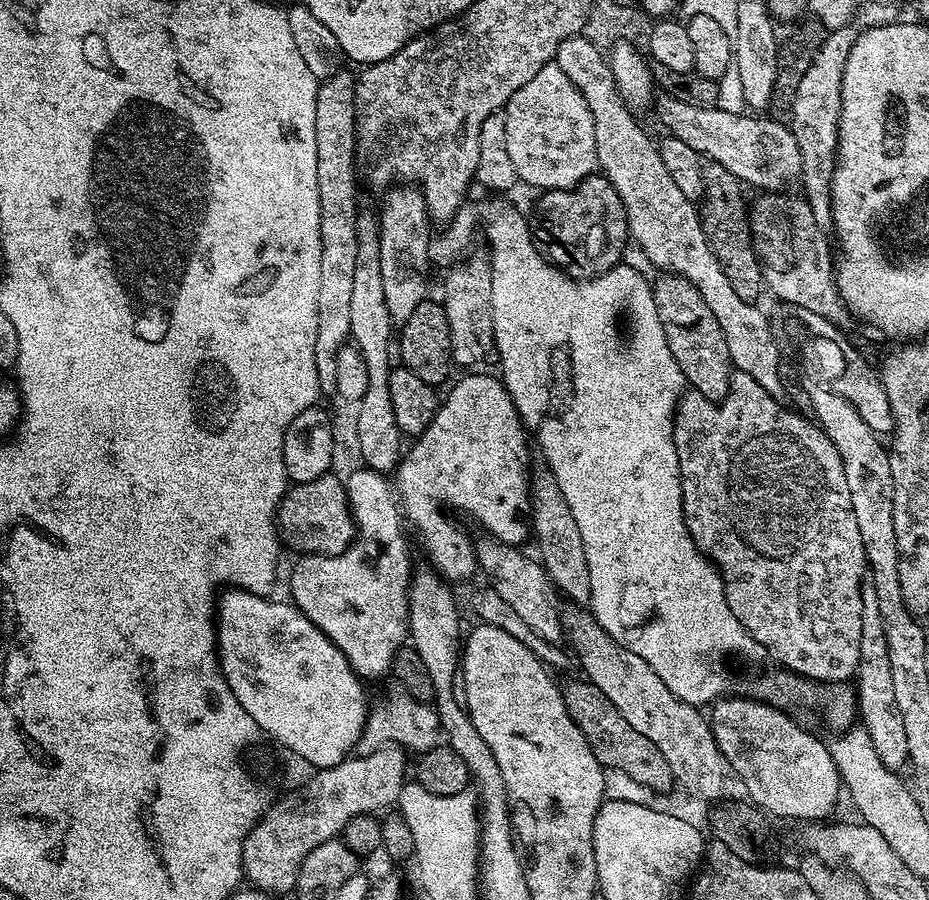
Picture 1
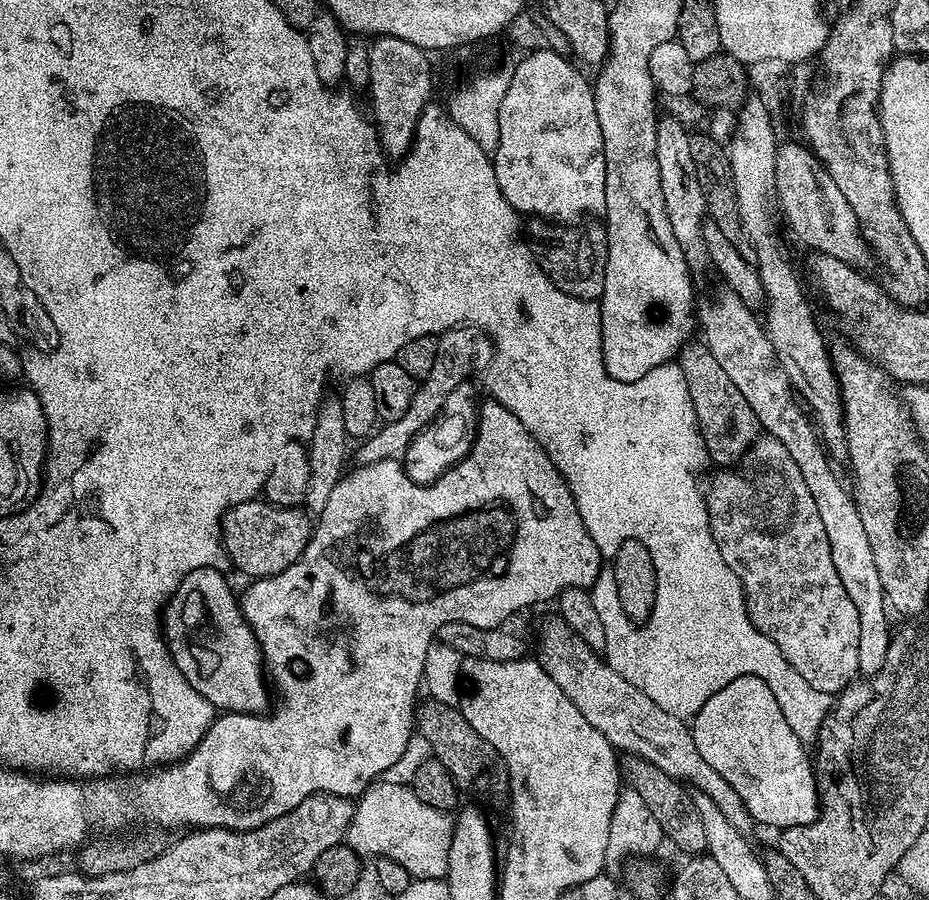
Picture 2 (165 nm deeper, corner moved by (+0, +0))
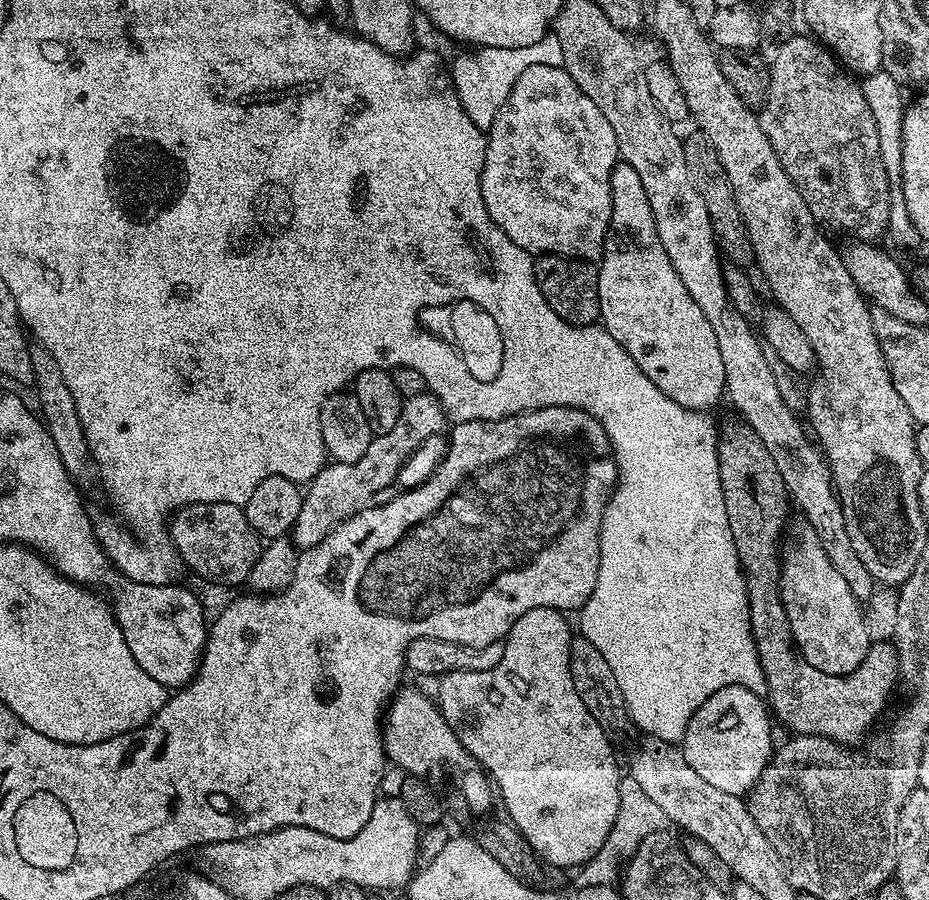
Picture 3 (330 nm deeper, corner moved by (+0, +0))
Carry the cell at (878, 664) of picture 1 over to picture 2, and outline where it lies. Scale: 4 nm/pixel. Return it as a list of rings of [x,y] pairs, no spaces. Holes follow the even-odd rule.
[[[729,290],[722,292],[713,304],[706,305],[701,312],[699,309],[698,324],[699,327],[700,324],[704,327],[703,343],[707,344],[710,354],[714,354],[718,366],[726,370],[730,382],[738,386],[738,394],[746,398],[750,410],[754,410],[757,425],[767,435],[780,440],[782,446],[790,450],[790,458],[798,462],[798,470],[802,470],[802,478],[809,487],[810,494],[814,494],[818,518],[822,518],[822,526],[826,526],[826,538],[830,542],[830,558],[834,558],[834,570],[838,570],[838,578],[842,578],[842,586],[846,586],[846,594],[850,594],[850,602],[854,602],[854,607],[858,610],[859,675],[871,678],[886,660],[886,650],[892,641],[893,629],[888,628],[890,608],[882,590],[882,578],[878,578],[878,566],[874,566],[874,552],[870,550],[870,540],[862,527],[862,520],[858,518],[856,503],[845,481],[843,484],[836,477],[836,472],[832,469],[833,461],[813,421],[798,403],[792,384],[786,378],[786,370],[782,370],[774,354],[774,346],[770,346],[765,325],[756,321],[757,313],[744,305],[735,293]]]

